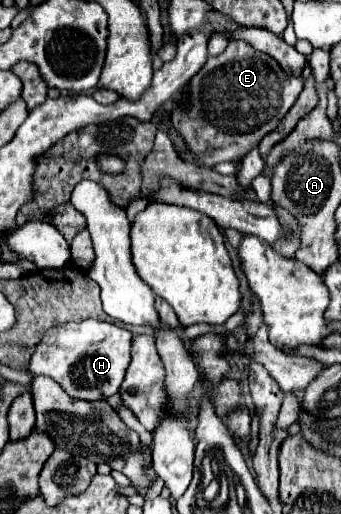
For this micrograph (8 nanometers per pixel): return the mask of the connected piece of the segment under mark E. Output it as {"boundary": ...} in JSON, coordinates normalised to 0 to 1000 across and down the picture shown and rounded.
{"boundary":[[[680,78],[669,93],[628,113],[610,113],[592,136],[557,156],[557,210],[516,206],[504,222],[504,245],[545,272],[545,292],[522,292],[528,307],[557,319],[592,327],[628,327],[639,315],[698,315],[710,311],[733,288],[757,284],[757,276],[798,253],[815,249],[839,218],[856,210],[868,191],[891,171],[886,148],[839,144],[798,109],[774,109],[774,101],[751,101],[721,78]]]}

